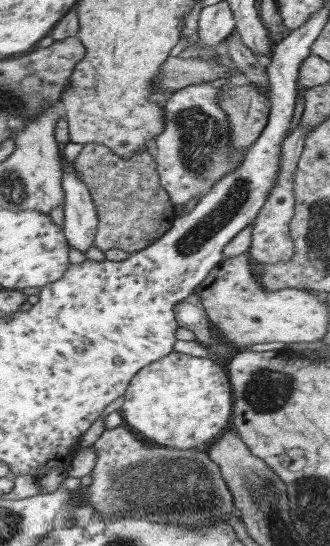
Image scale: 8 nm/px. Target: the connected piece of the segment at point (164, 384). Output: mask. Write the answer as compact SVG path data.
M172 352L140 370L130 382L120 411L127 423L157 445L180 449L205 449L232 426L235 397L228 370L213 359Z

